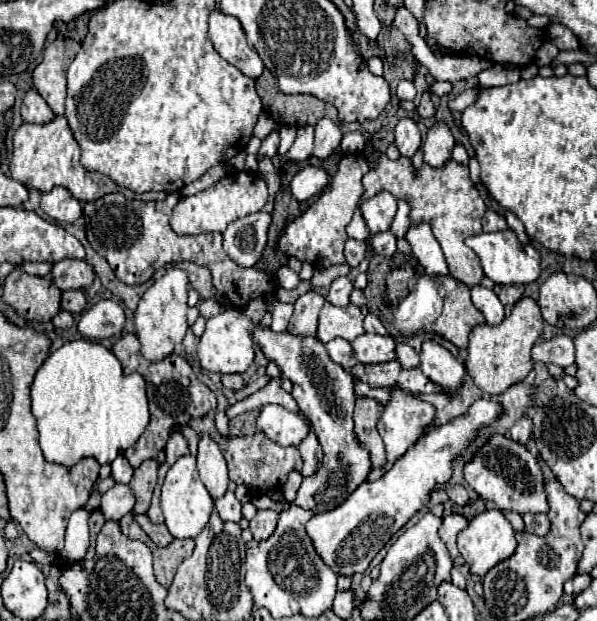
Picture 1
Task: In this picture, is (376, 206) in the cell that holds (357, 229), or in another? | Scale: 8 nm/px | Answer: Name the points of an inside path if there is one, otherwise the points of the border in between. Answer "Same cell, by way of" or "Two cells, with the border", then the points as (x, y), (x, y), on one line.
Two cells, with the border (360, 206), (361, 213), (365, 219), (365, 223), (367, 223), (367, 227), (369, 227), (371, 236)

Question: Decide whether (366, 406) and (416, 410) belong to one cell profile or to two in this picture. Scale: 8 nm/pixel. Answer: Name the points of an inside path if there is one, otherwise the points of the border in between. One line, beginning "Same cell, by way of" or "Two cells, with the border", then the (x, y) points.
Two cells, with the border (384, 404), (383, 414), (377, 427), (385, 442), (385, 466)

